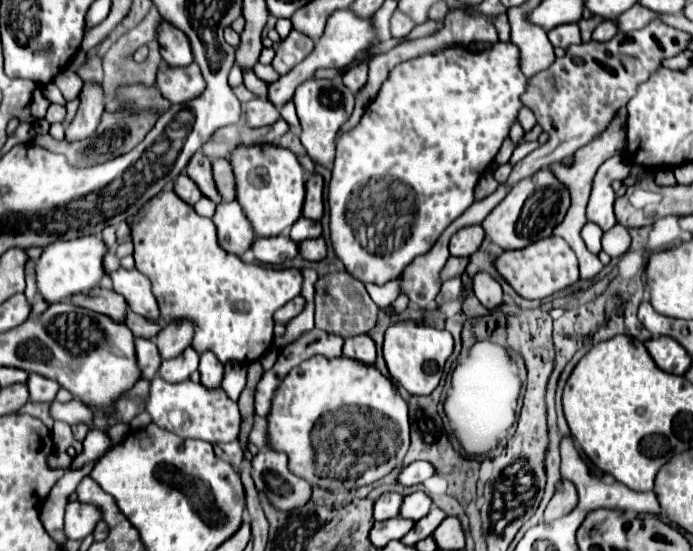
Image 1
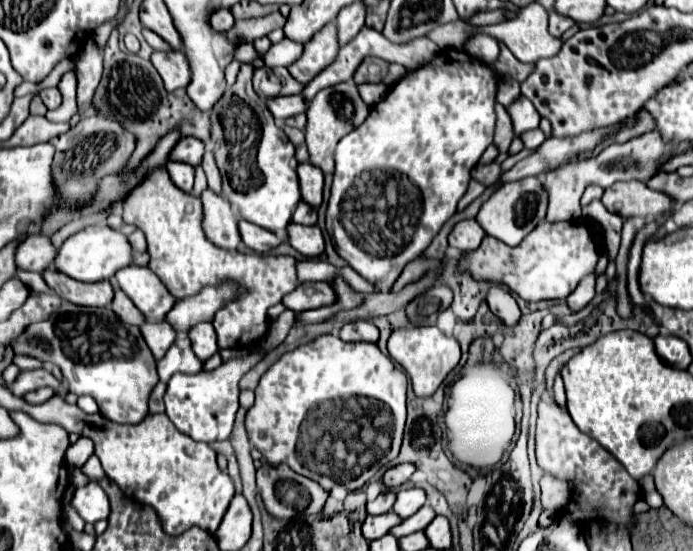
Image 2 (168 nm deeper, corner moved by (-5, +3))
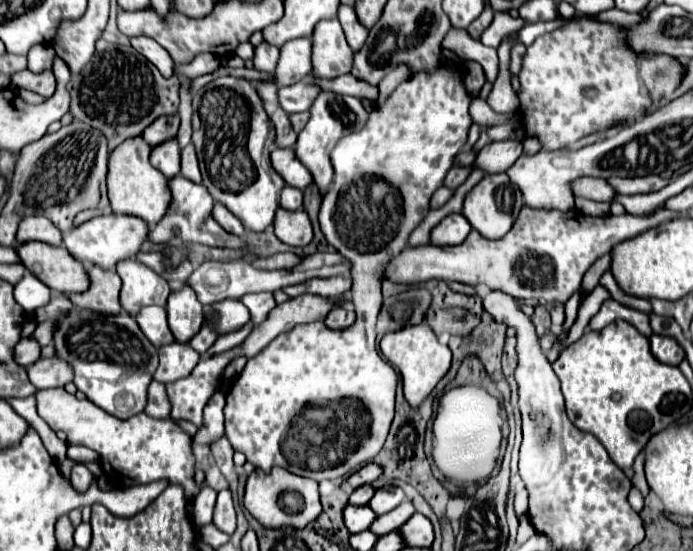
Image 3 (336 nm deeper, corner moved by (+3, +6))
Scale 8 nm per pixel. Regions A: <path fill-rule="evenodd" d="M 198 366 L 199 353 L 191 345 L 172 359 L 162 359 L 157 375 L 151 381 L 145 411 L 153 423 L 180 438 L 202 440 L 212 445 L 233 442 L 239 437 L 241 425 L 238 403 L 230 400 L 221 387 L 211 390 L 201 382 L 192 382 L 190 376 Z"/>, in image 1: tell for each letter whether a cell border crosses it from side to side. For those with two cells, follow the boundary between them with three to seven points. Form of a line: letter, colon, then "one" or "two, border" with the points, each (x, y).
A: two, border (156, 375), (171, 382), (189, 379)

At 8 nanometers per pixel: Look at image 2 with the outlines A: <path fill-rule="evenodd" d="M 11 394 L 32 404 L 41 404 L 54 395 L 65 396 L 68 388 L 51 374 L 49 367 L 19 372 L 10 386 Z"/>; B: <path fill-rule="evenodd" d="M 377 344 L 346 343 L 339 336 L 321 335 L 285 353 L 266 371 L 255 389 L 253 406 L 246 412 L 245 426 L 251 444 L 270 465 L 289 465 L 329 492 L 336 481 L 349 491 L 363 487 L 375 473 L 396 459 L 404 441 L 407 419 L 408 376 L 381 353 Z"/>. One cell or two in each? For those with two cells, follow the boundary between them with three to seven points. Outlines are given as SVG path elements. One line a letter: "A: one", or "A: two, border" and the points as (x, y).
A: two, border (56, 394), (50, 386), (46, 385), (35, 388), (21, 397)
B: one

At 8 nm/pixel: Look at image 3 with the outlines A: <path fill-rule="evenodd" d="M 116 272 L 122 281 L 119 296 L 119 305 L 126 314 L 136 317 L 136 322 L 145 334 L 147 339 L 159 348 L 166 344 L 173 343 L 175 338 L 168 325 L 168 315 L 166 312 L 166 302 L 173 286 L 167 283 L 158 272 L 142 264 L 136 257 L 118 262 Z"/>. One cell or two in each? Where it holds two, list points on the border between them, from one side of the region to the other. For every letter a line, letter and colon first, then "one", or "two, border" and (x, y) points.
A: two, border (165, 307), (155, 304), (146, 305), (136, 316)

